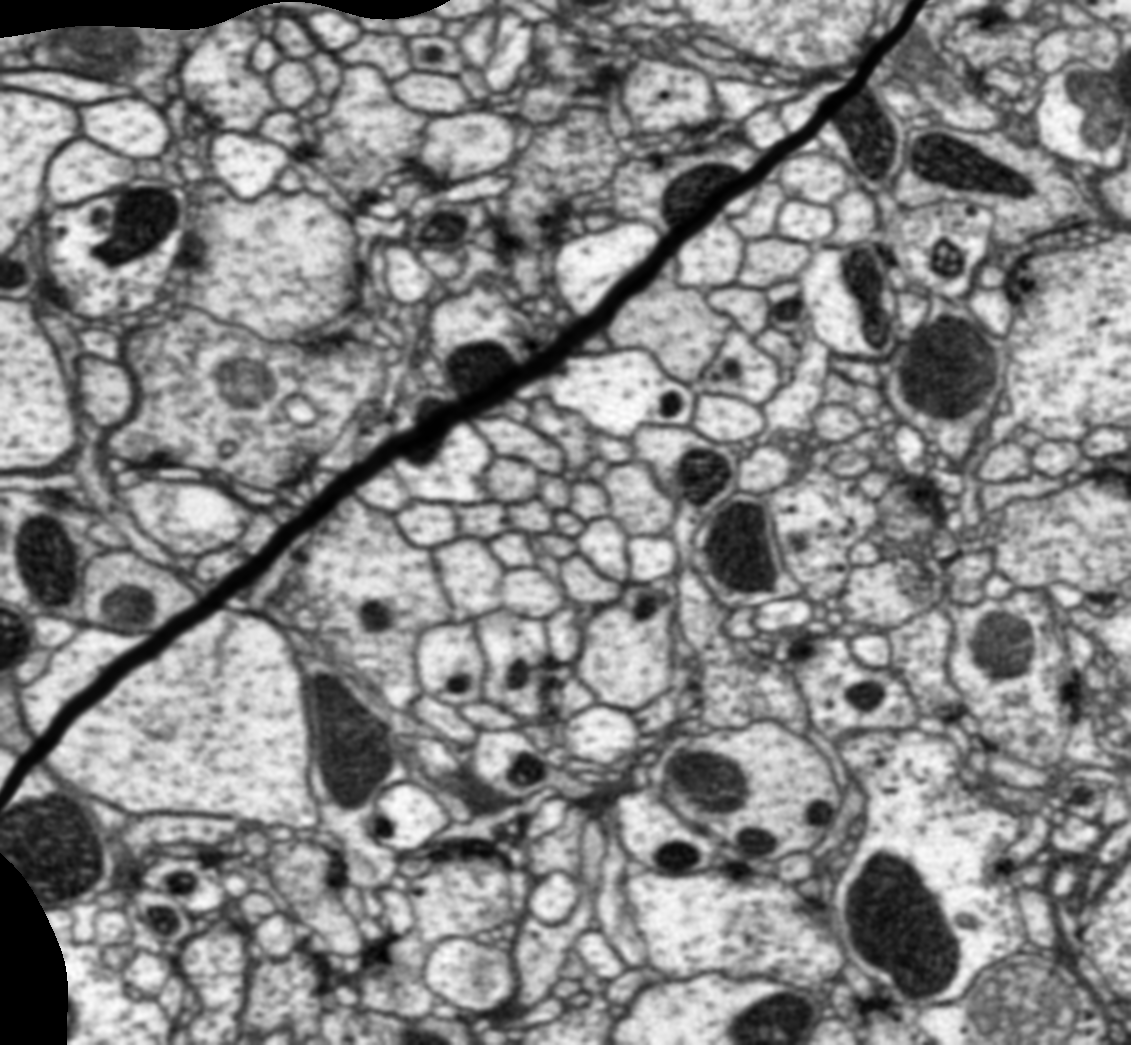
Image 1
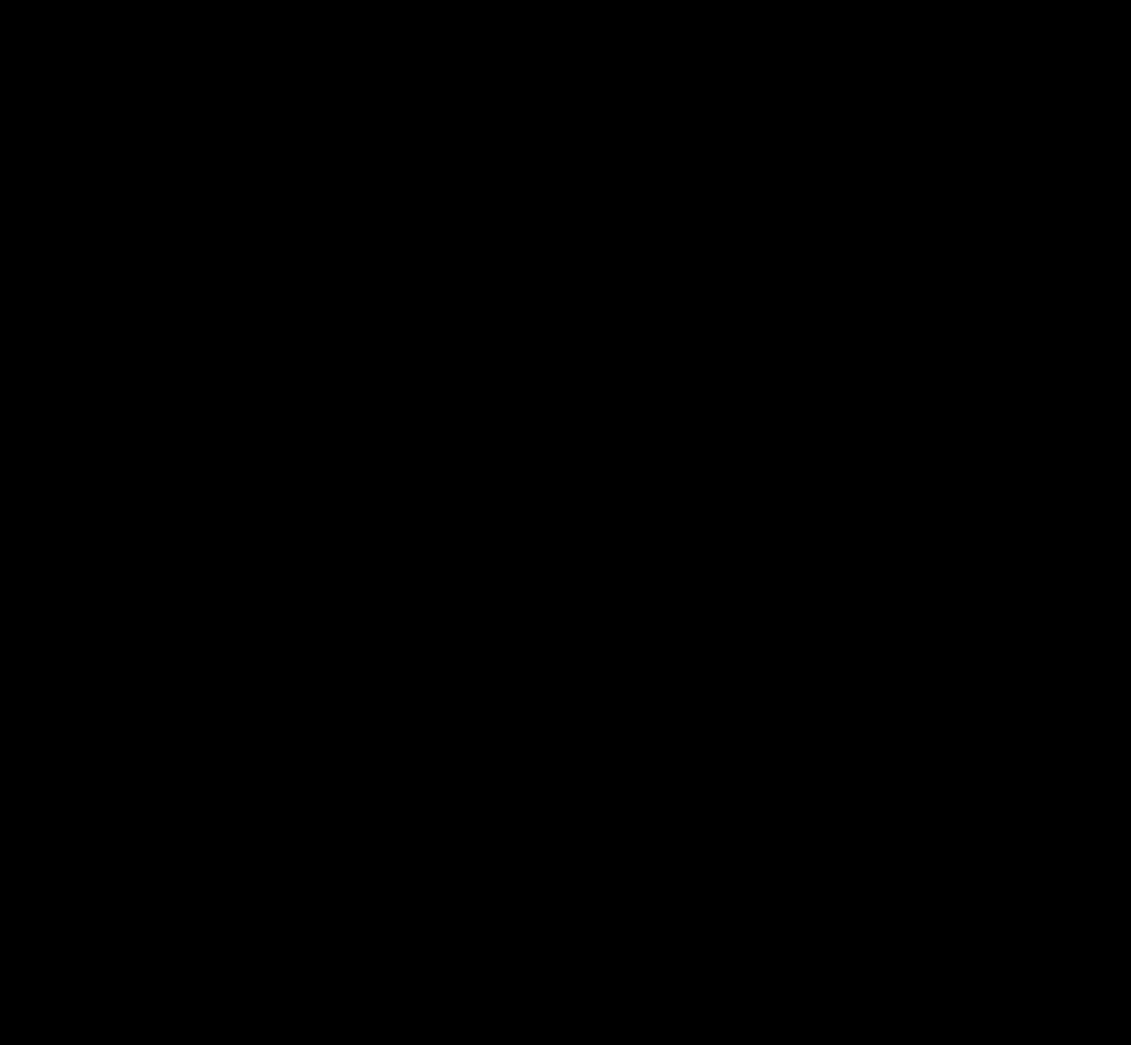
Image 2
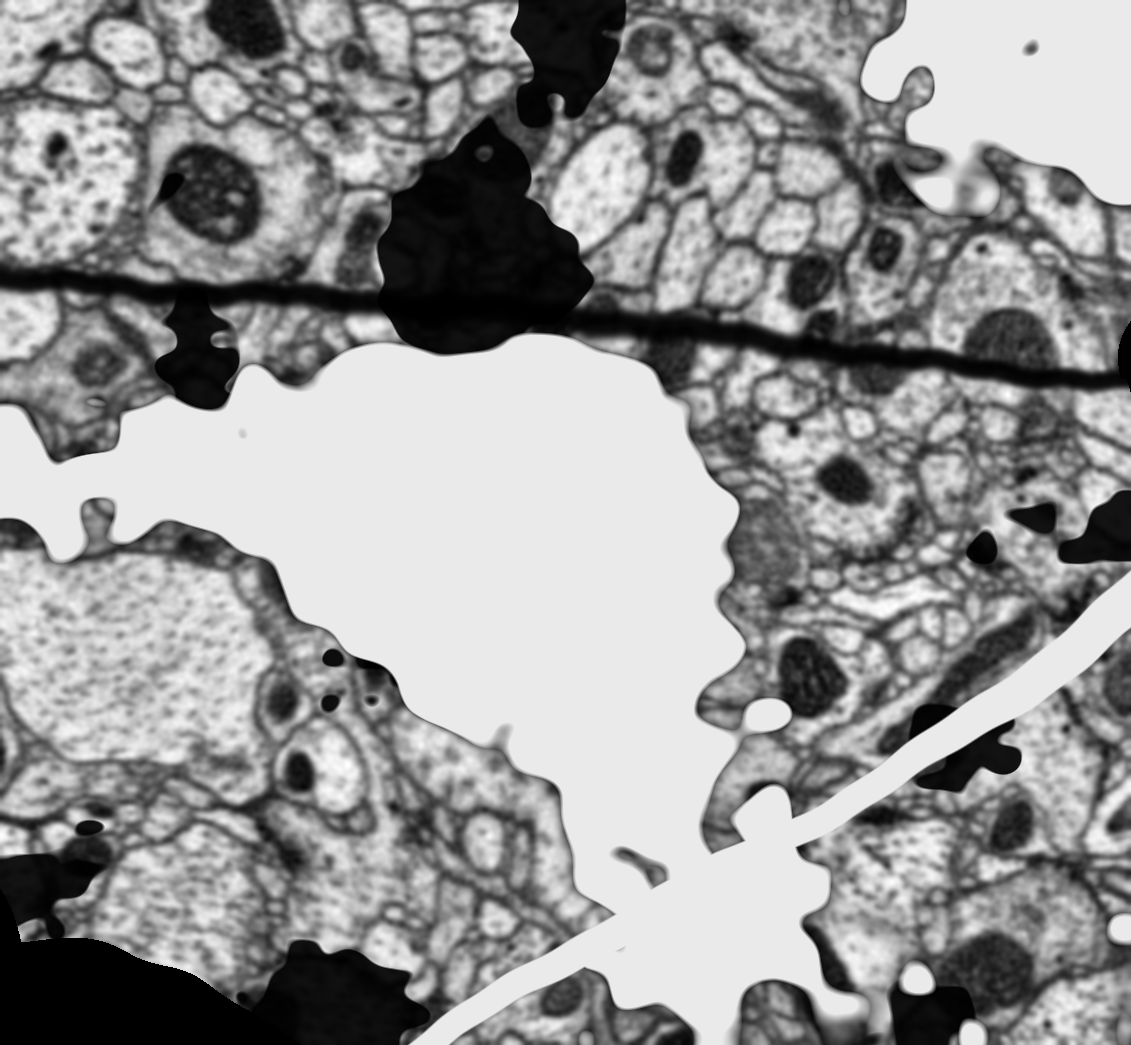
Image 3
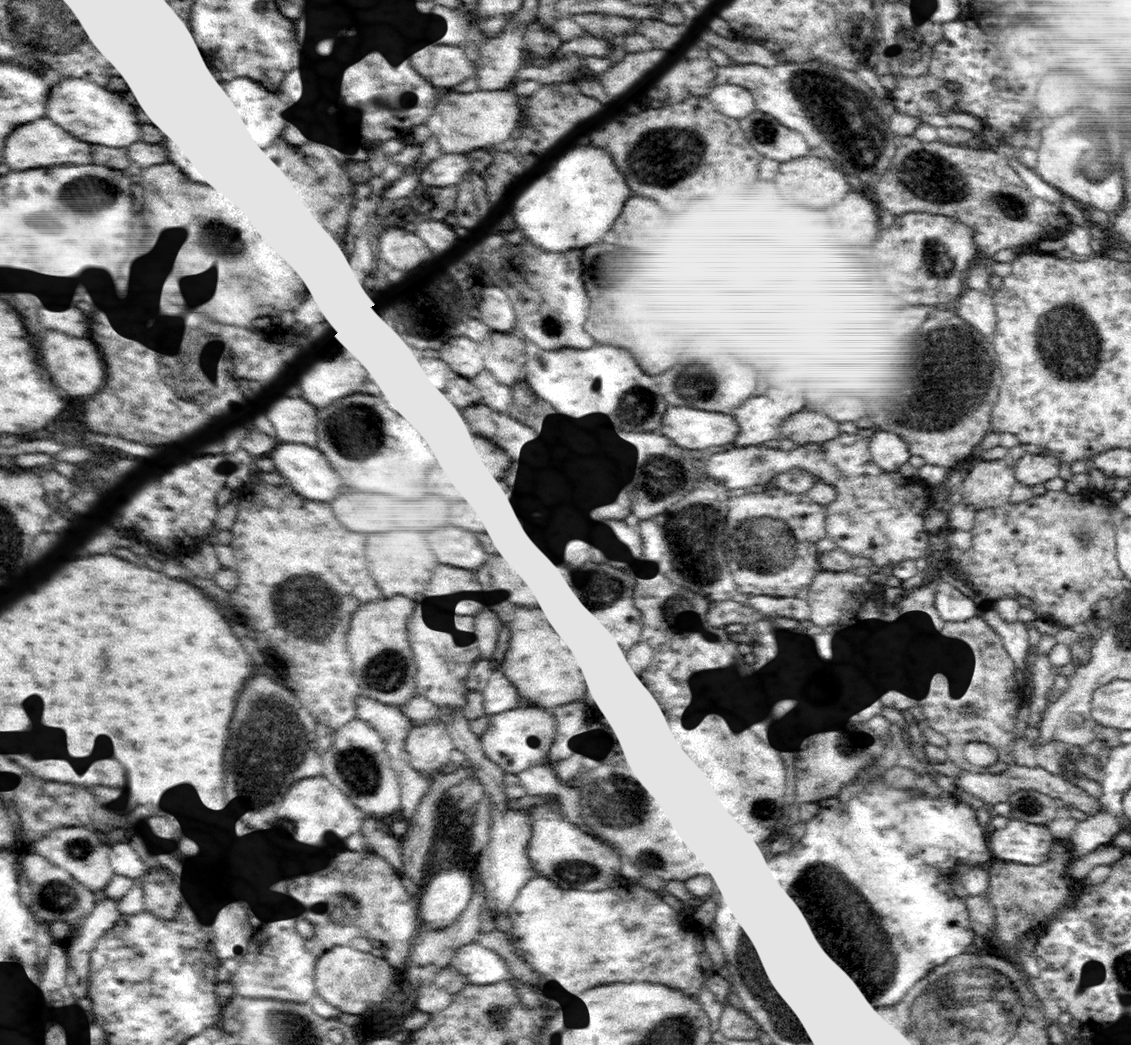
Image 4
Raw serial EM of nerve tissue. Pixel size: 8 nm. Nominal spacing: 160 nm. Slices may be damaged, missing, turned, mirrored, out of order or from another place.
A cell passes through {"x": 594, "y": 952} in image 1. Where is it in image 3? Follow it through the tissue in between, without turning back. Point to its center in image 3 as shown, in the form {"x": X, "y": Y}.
{"x": 494, "y": 921}

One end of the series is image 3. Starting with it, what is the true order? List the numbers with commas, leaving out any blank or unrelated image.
3, 4, 1

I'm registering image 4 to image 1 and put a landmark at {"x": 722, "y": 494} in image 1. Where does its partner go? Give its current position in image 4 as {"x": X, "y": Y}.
{"x": 684, "y": 498}

